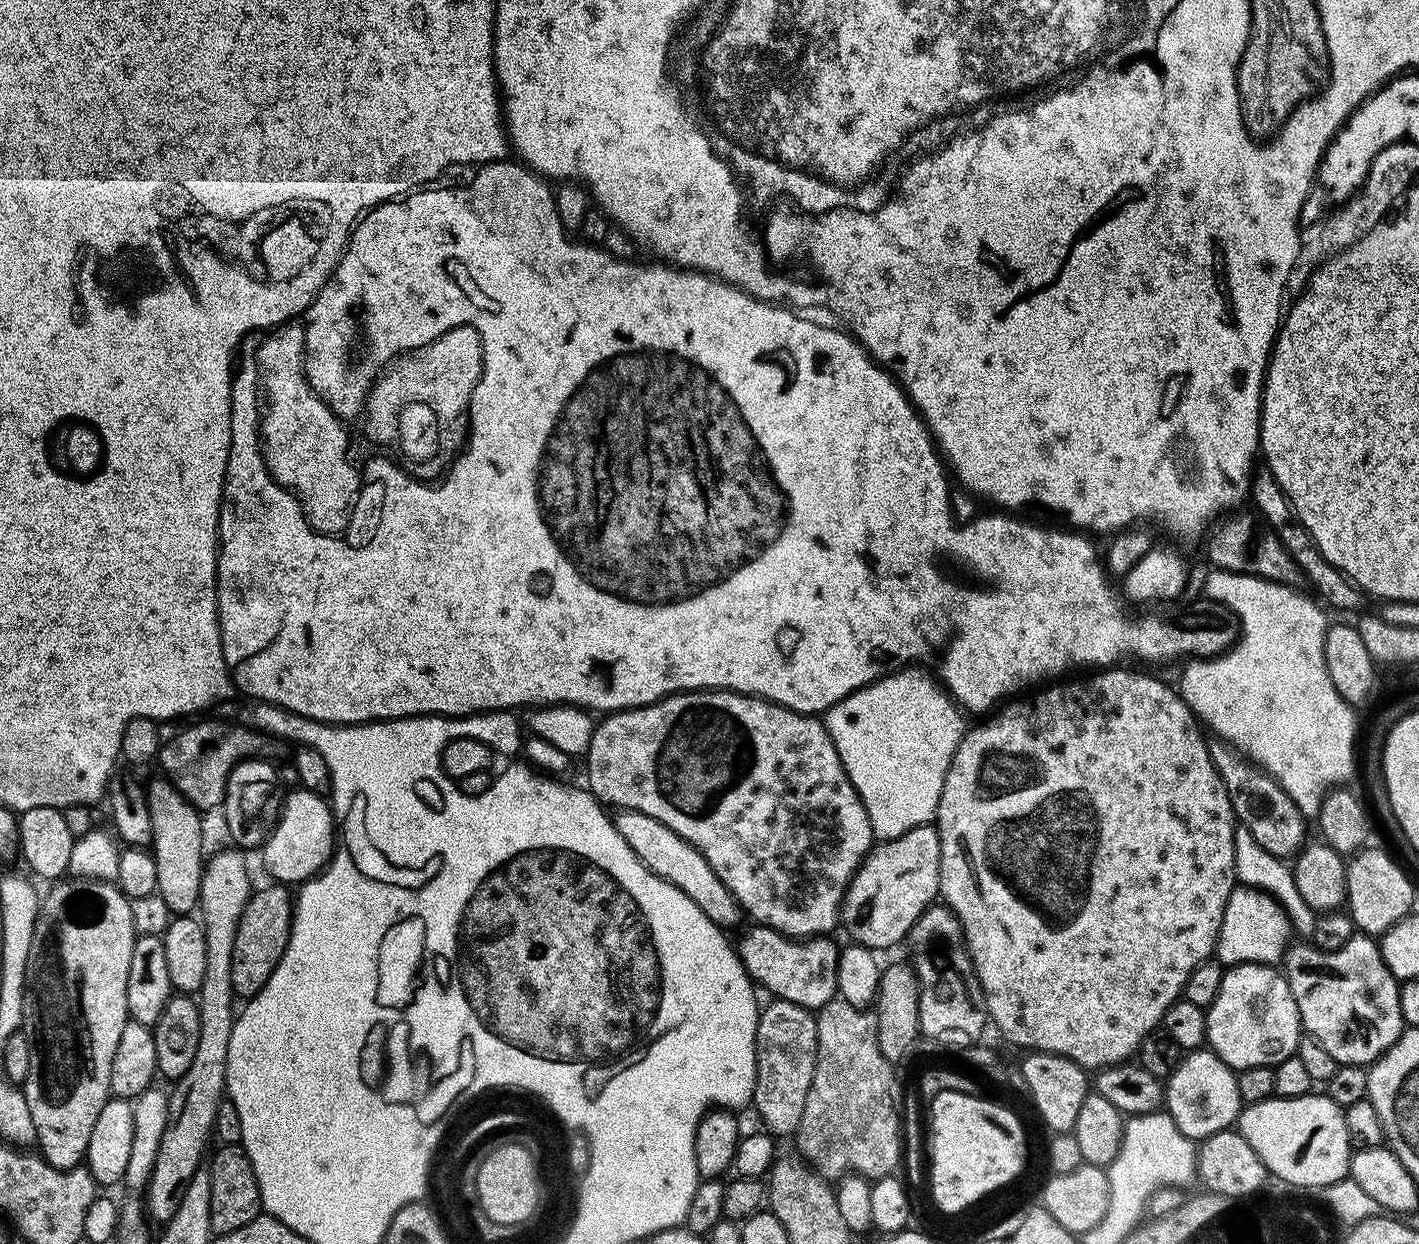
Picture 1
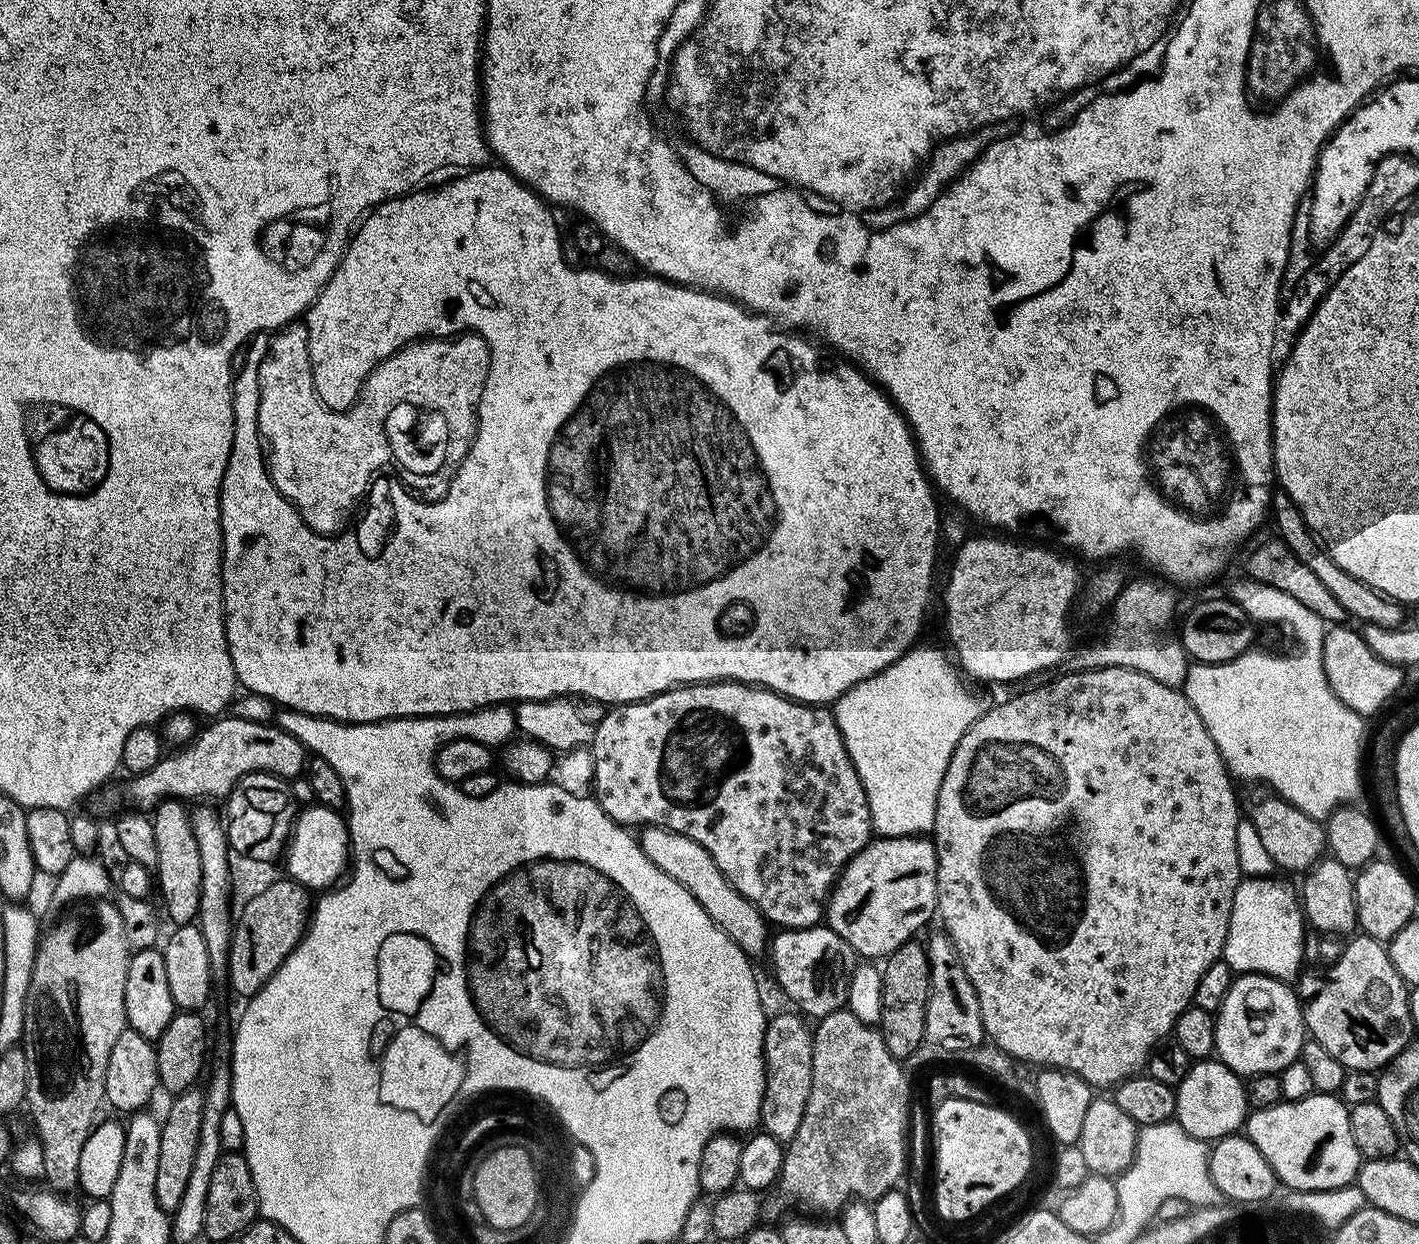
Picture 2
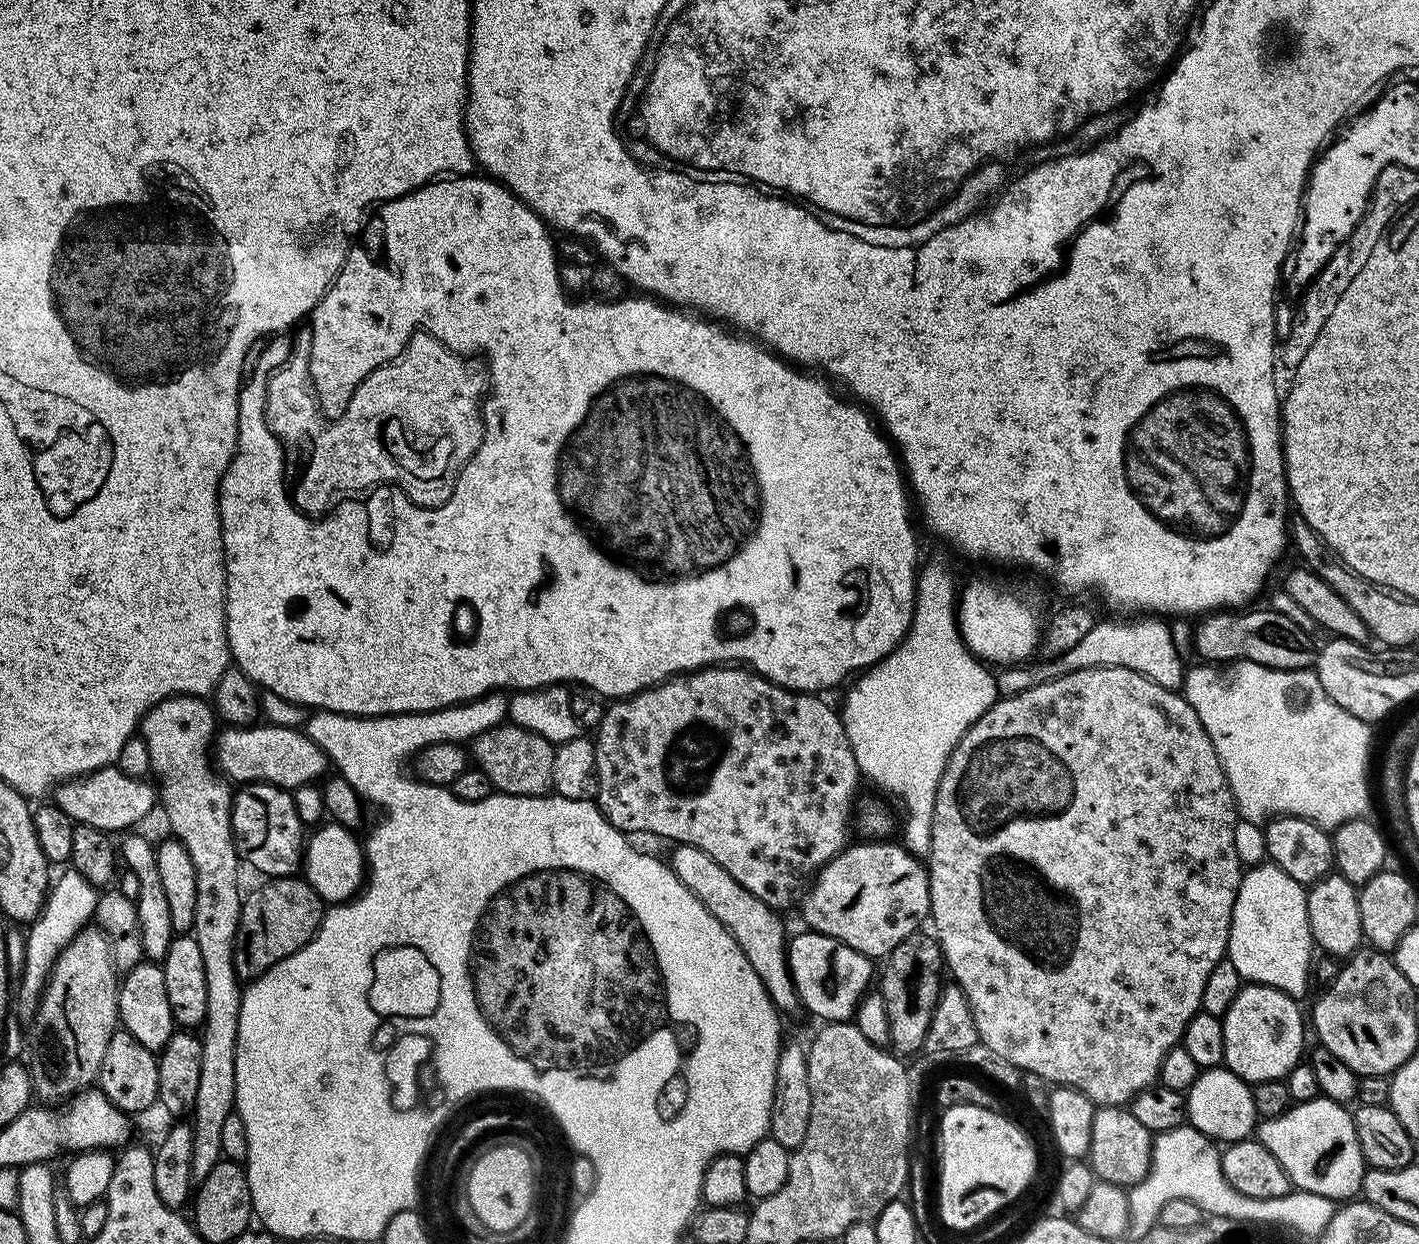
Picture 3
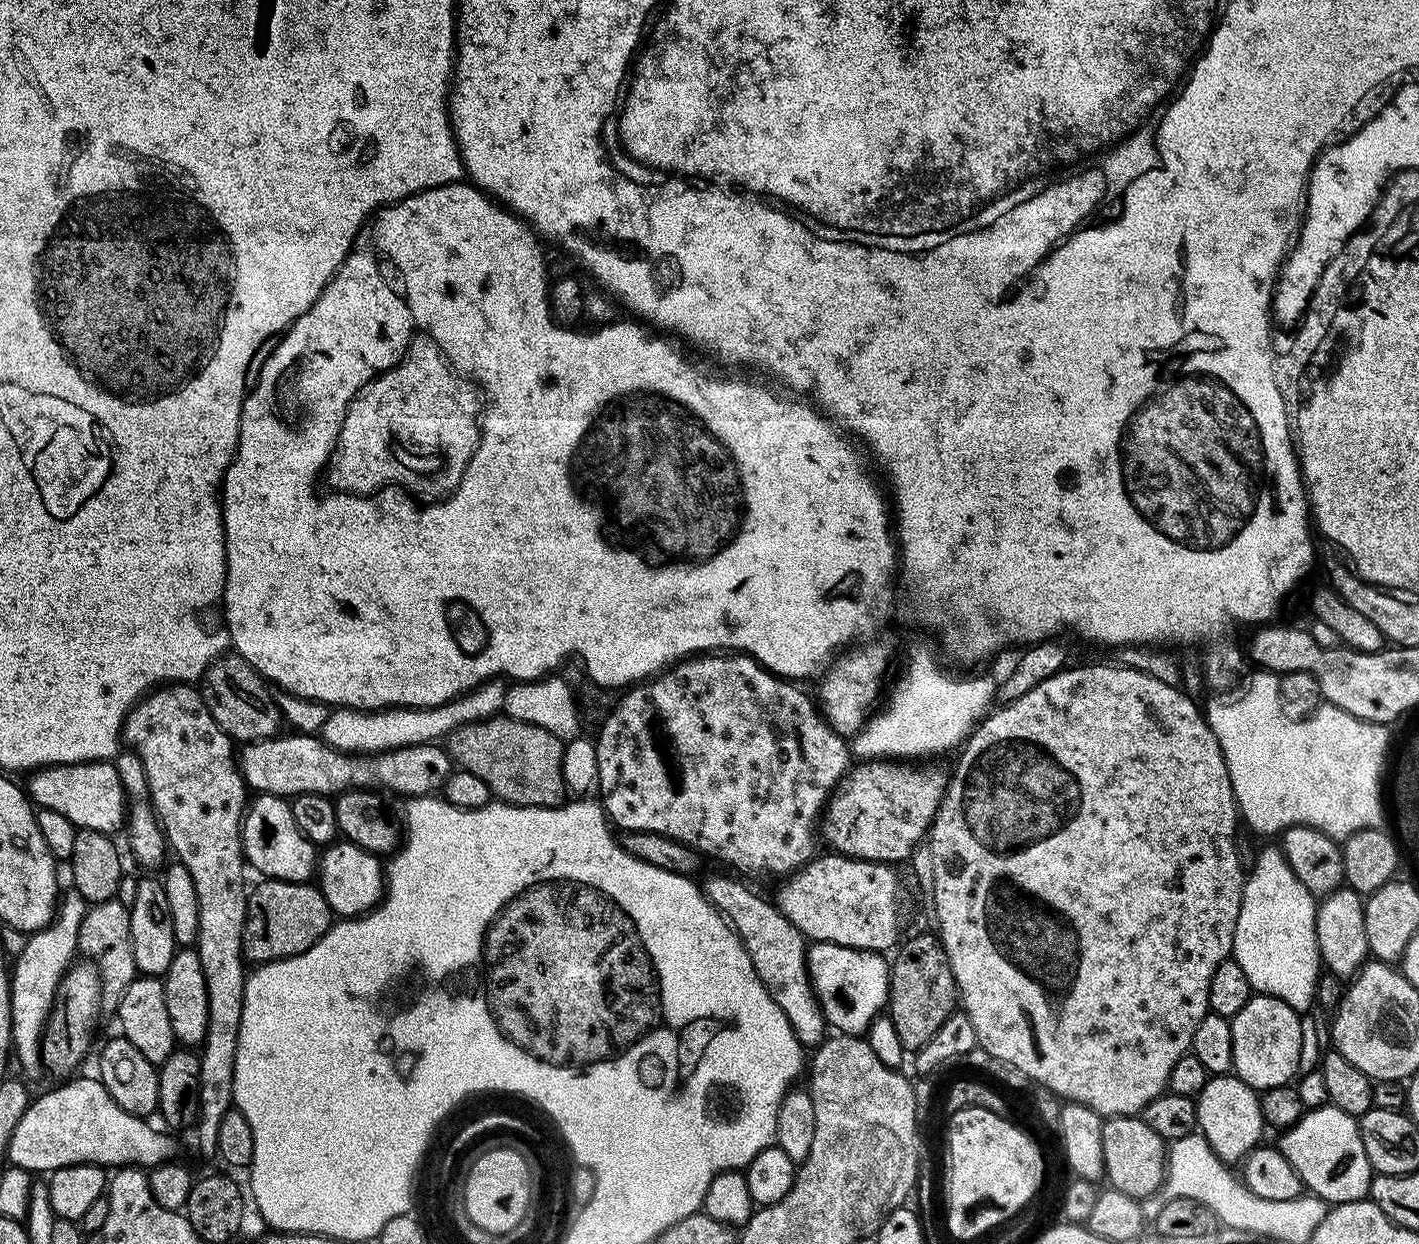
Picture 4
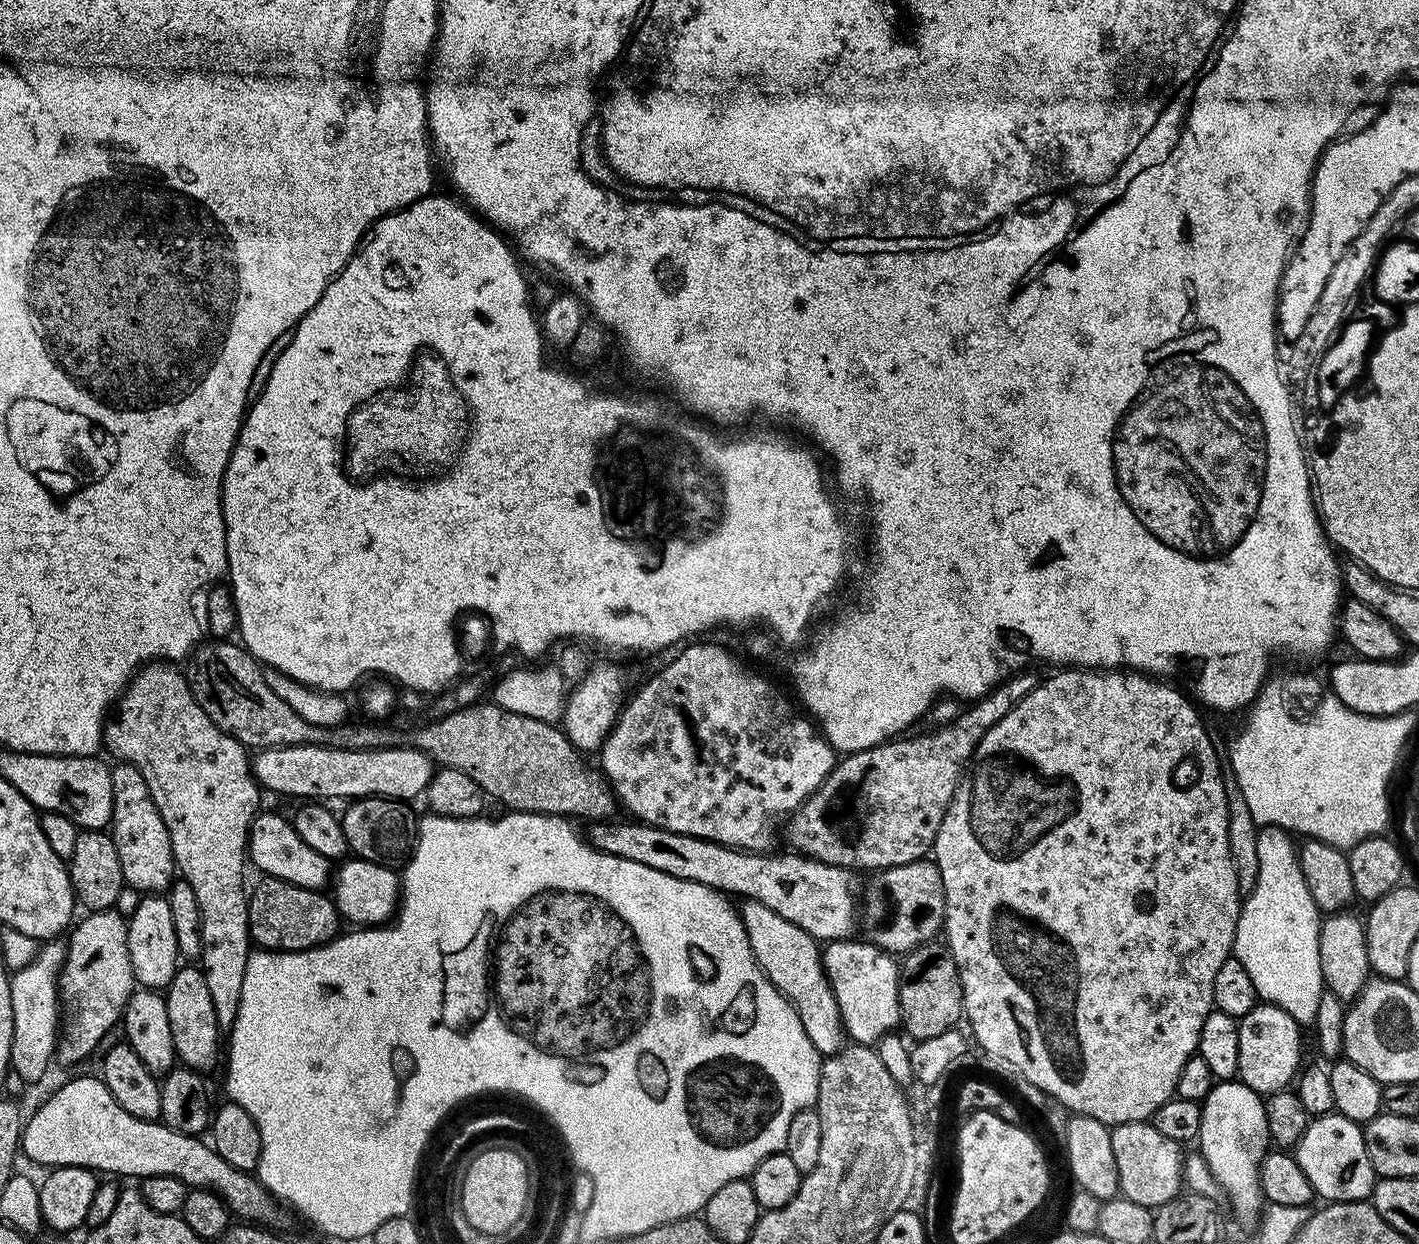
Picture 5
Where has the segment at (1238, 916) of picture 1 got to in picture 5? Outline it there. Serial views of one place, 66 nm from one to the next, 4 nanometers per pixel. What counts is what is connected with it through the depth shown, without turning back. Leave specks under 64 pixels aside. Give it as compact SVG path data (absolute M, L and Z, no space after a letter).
M1264 826L1258 831L1258 882L1240 909L1234 958L1246 966L1261 1001L1286 1010L1297 1024L1308 1026L1326 990L1318 962L1322 913L1302 878L1298 848L1292 840L1283 828Z

